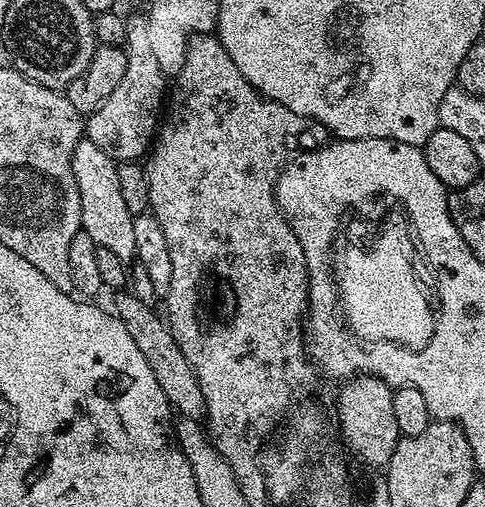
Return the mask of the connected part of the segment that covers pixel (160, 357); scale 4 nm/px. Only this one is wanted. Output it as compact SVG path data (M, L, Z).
M130 291L120 292L115 301L114 312L118 319L123 321L124 328L131 335L132 341L138 346L139 351L147 360L147 365L151 368L151 373L155 376L155 381L167 397L170 408L178 416L186 419L200 420L205 414L205 402L203 401L203 391L199 389L199 381L195 377L195 369L183 357L183 349L175 341L173 332L169 330L166 322L155 315L156 310L141 303Z

